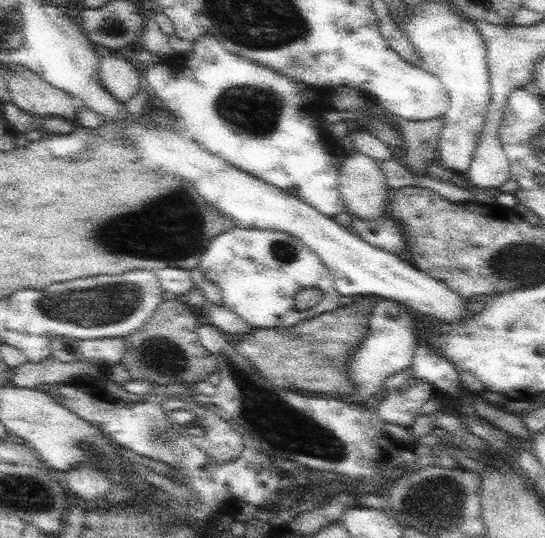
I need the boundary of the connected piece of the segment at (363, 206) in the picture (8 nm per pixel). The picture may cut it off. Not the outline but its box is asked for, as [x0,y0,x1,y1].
[339,150,391,222]

